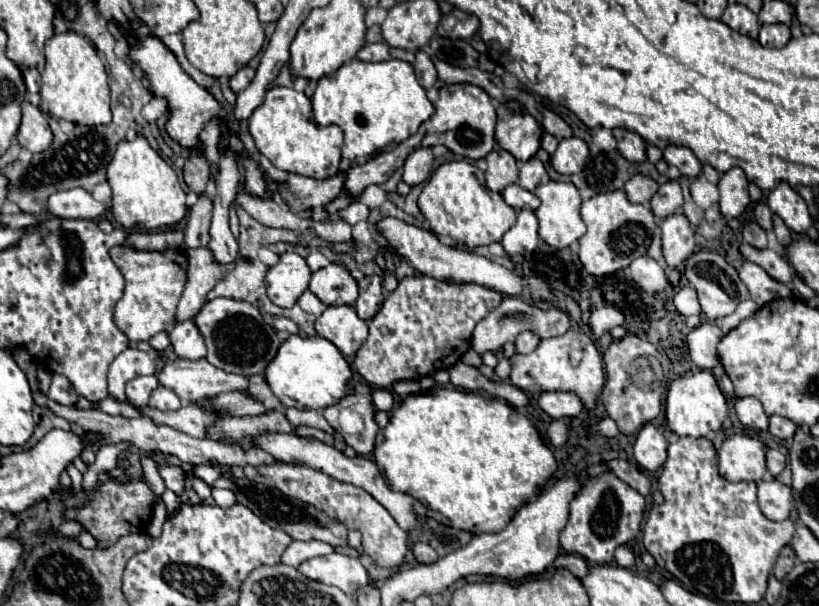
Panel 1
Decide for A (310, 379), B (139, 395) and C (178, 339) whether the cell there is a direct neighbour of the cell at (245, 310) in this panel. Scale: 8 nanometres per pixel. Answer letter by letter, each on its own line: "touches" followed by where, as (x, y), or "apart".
A: touches (272, 358)
B: apart
C: touches (202, 335)

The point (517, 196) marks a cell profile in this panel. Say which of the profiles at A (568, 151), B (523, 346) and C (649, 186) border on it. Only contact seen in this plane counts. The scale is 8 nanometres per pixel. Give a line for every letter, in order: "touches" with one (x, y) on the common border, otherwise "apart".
A: apart
B: apart
C: apart

